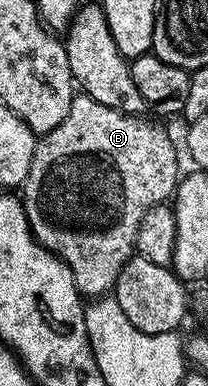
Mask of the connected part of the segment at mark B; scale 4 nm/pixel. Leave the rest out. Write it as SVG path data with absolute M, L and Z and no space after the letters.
M80 92L73 97L66 120L37 141L34 160L30 160L30 172L22 187L28 227L38 244L67 264L81 295L104 296L115 287L118 272L133 257L142 216L150 208L167 203L182 177L171 136L146 119L124 114Z

